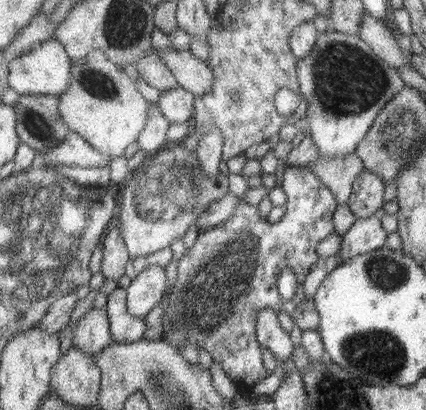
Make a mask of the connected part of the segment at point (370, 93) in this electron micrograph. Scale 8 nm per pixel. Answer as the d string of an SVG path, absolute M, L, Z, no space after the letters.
M334 29L320 33L312 53L300 58L298 75L302 95L309 102L311 139L320 148L321 156L332 158L356 152L378 113L407 87L396 68L376 55L358 34Z

